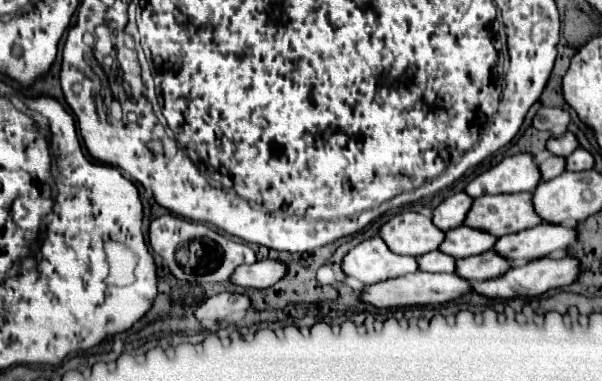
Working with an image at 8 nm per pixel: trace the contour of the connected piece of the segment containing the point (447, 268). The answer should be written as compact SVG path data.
M440 250L428 252L420 258L416 258L416 262L418 262L418 268L422 272L454 272L454 268L456 268L454 258L442 254Z

